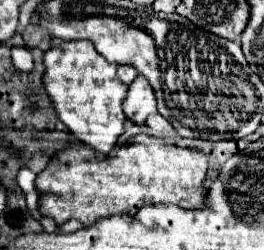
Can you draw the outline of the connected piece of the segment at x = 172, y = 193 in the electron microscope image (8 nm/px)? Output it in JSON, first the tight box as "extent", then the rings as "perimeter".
{"extent":[35,138,207,226],"perimeter":[[[147,138],[147,142],[127,144],[121,146],[117,154],[111,158],[96,158],[94,150],[82,146],[69,146],[49,160],[47,168],[37,176],[35,186],[39,190],[39,212],[43,216],[53,216],[53,220],[61,226],[67,220],[75,218],[81,220],[85,226],[91,226],[99,218],[113,216],[113,214],[133,214],[143,204],[163,204],[171,202],[181,208],[201,208],[205,204],[207,188],[205,188],[205,174],[207,174],[207,156],[199,150],[179,148],[179,146],[165,146],[155,138]]]}

